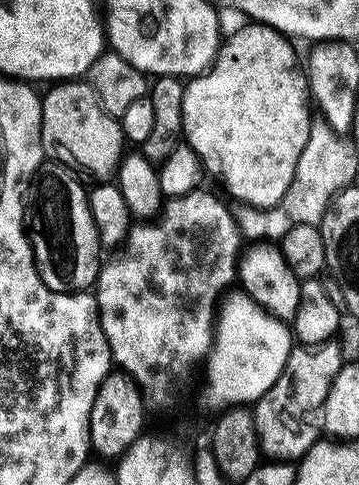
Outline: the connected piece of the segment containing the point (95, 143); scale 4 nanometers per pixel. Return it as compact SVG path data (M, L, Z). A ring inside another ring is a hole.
M67 79L47 89L50 90L42 97L43 154L51 162L69 165L79 174L98 177L94 179L113 178L124 156L121 120L100 107L100 99L96 99L96 91L89 80Z

